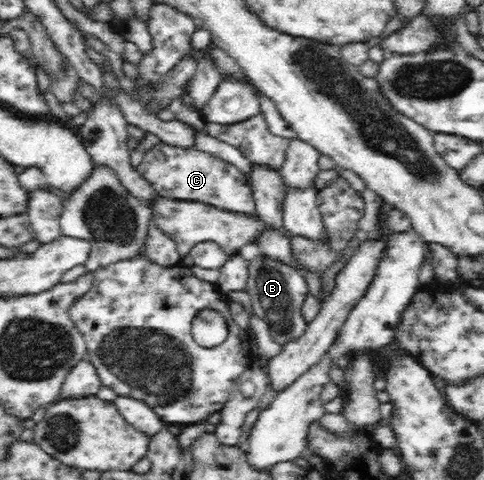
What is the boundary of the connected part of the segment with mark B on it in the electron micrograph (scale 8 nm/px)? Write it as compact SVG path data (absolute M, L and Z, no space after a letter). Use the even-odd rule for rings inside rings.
M264 253L245 260L245 266L247 266L245 291L251 296L254 315L268 322L275 341L283 344L291 337L303 333L306 321L299 313L299 305L301 299L309 292L309 285L299 269Z

